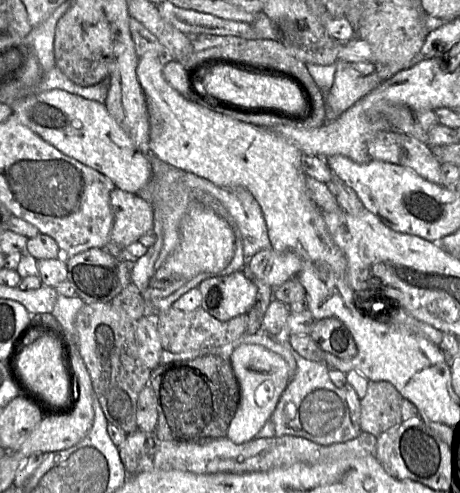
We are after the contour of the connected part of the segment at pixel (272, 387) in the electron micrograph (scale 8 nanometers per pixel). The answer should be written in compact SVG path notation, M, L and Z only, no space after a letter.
M256 344L237 346L230 361L240 387L240 401L226 437L235 444L243 444L255 439L264 424L271 418L291 380L291 373L282 357Z

